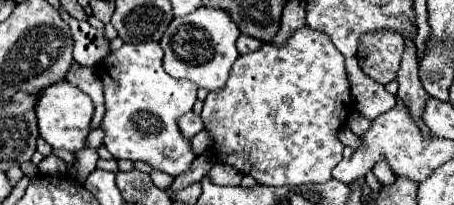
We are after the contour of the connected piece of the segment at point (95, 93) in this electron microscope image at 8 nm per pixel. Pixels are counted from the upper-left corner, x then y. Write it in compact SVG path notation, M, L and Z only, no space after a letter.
M77 61L71 63L71 69L67 71L65 79L69 79L75 87L79 87L83 93L87 93L93 103L95 103L95 117L93 117L93 127L99 127L101 121L103 121L103 115L105 115L105 101L103 101L103 83L99 79L99 75L91 69L91 67L85 67Z

